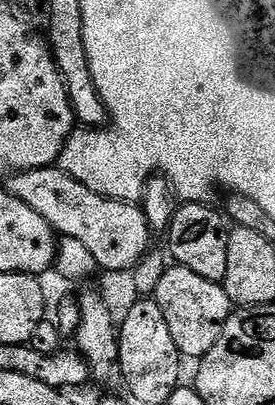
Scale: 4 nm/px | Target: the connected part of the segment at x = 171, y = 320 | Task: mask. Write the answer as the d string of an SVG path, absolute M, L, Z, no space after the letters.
M179 266L165 267L154 299L162 310L166 326L170 326L170 334L174 334L174 342L180 347L181 353L188 355L189 352L193 358L203 356L214 346L214 342L218 342L222 326L234 311L233 302L226 294L223 283L215 284L194 274L194 270Z

